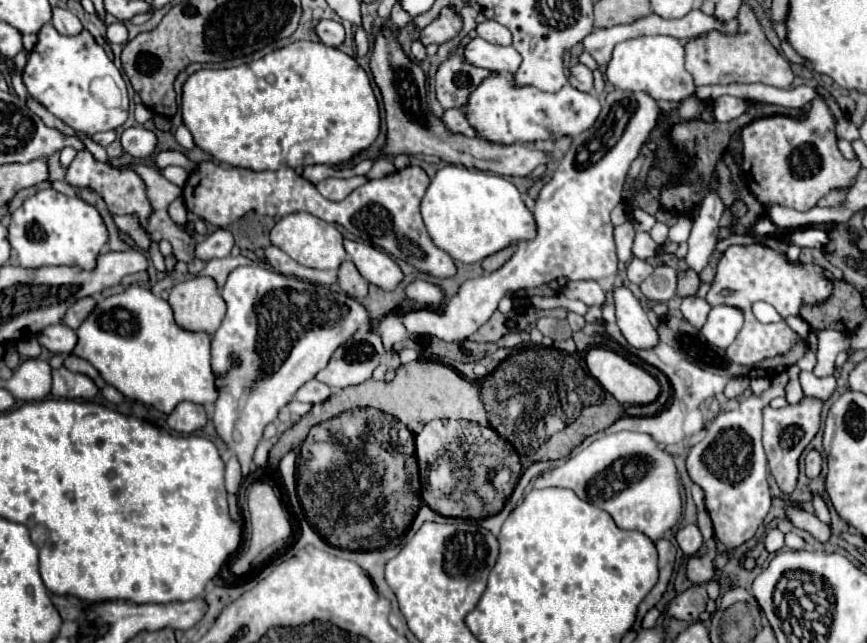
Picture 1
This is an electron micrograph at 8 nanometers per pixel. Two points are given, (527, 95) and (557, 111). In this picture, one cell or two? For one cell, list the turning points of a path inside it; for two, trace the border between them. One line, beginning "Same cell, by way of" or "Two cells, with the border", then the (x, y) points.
Same cell, by way of (537, 100)

